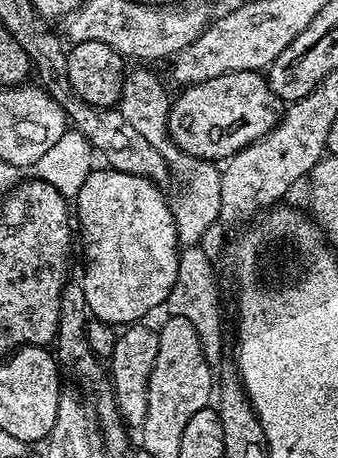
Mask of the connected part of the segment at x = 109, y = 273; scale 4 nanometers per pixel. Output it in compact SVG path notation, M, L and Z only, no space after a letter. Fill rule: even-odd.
M95 168L75 197L77 234L85 254L81 283L94 319L118 326L138 323L148 310L163 306L175 286L179 243L168 199L158 188L141 175Z

